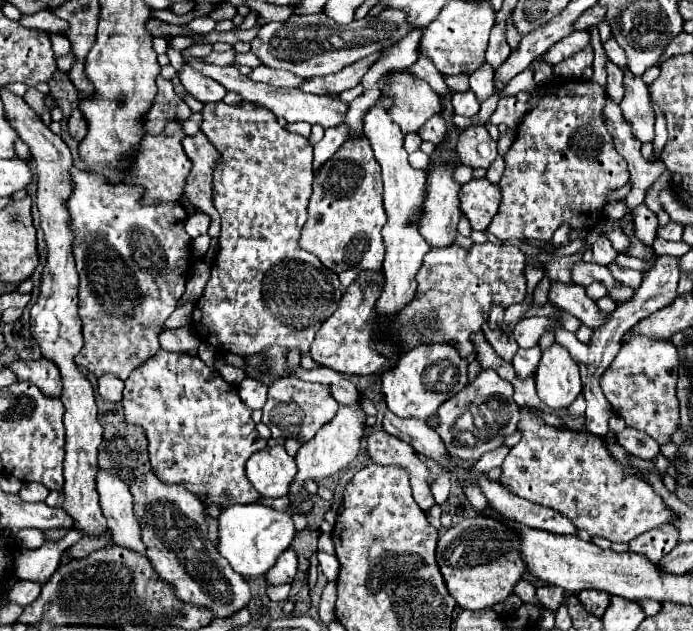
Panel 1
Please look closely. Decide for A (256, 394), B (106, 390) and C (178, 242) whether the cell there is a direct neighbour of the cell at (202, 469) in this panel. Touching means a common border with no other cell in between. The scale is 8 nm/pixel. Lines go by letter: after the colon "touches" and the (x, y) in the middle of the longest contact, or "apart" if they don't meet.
A: touches (242, 399)
B: touches (122, 391)
C: touches (142, 363)

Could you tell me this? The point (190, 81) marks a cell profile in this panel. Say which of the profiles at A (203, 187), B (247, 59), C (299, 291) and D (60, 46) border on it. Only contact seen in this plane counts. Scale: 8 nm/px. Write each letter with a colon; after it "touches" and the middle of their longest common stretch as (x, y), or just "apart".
A: apart
B: apart
C: touches (213, 102)
D: apart

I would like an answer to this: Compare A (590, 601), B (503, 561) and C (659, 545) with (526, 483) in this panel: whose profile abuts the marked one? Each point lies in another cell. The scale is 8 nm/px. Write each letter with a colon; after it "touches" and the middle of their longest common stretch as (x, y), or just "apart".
A: apart
B: apart
C: touches (649, 530)

